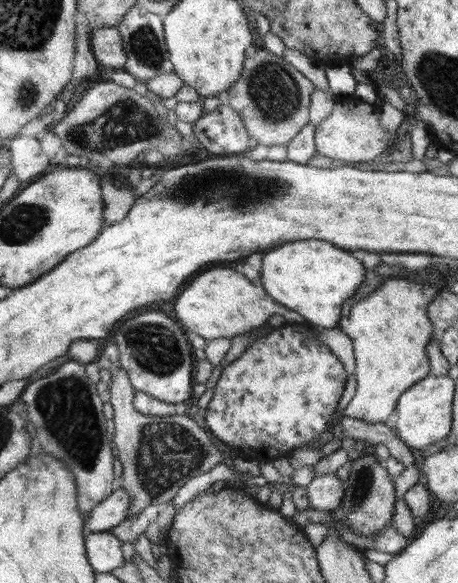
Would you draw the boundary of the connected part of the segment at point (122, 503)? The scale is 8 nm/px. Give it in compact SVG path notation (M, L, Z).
M116 485L110 496L91 510L89 518L84 518L85 532L109 531L127 518L130 496L122 487Z

